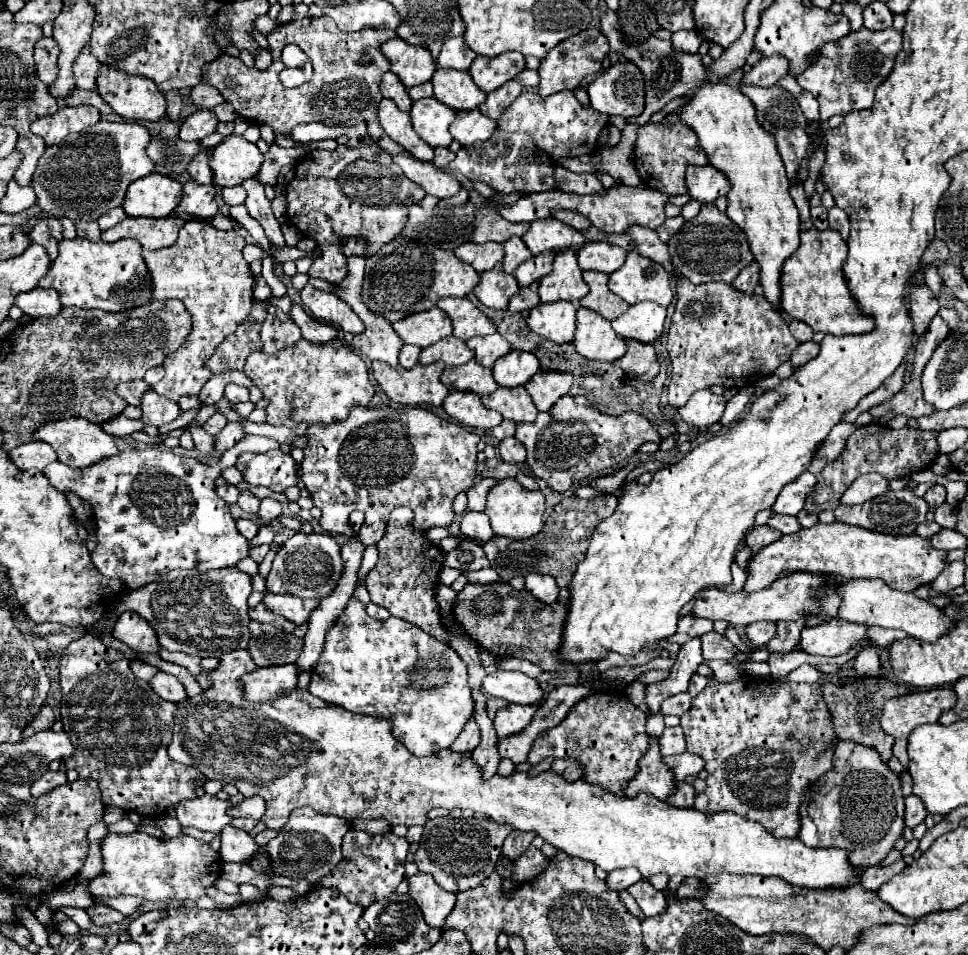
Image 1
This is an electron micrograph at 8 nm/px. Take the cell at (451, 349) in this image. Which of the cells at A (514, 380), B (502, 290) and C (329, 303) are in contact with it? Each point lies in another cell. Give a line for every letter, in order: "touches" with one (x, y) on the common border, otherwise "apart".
A: apart
B: apart
C: apart

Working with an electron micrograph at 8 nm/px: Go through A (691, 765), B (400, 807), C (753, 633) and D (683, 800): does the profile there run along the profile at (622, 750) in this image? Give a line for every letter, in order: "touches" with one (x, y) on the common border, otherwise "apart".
A: apart
B: touches (602, 786)
C: apart
D: apart

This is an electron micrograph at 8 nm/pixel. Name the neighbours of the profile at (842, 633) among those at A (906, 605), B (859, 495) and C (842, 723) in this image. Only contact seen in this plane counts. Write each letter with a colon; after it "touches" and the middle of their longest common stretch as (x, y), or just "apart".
A: touches (852, 622)
B: apart
C: apart

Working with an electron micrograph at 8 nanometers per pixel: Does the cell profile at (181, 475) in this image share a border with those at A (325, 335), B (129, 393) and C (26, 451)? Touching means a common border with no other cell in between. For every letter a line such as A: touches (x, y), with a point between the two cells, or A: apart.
A: apart
B: apart
C: touches (50, 462)

